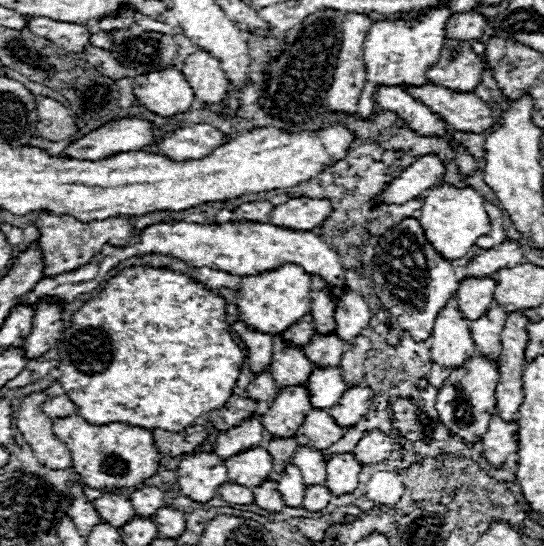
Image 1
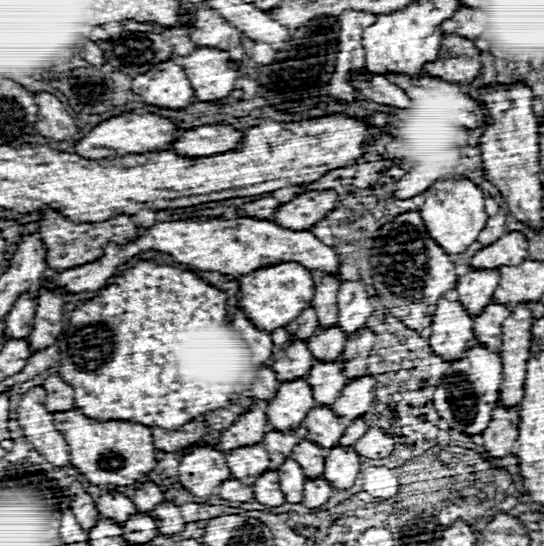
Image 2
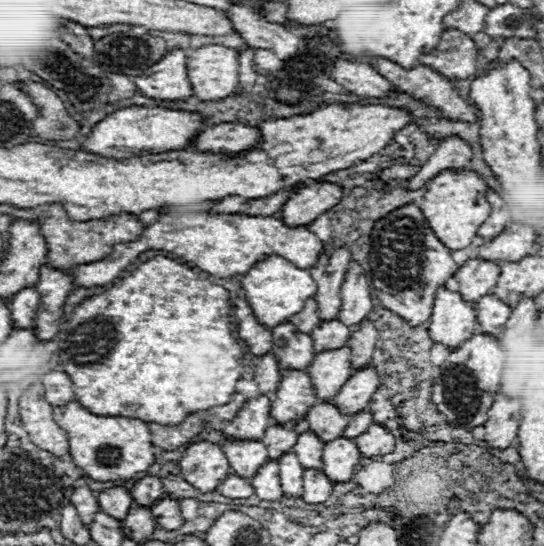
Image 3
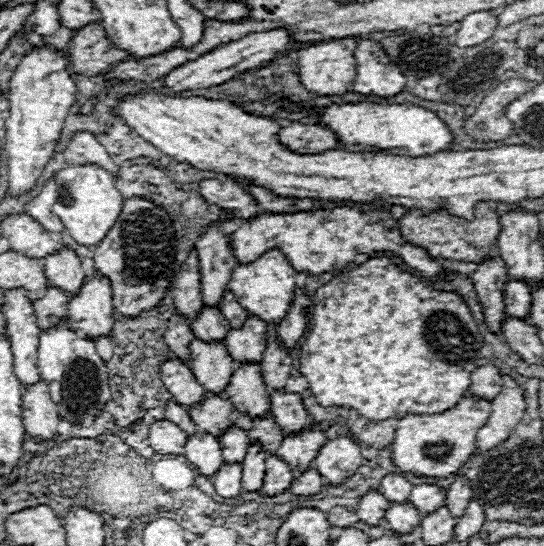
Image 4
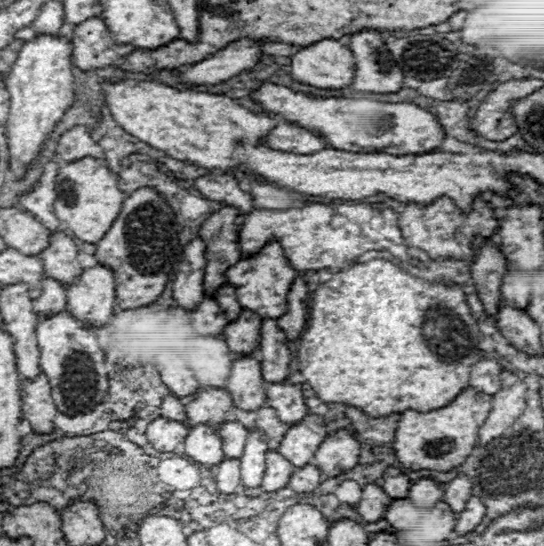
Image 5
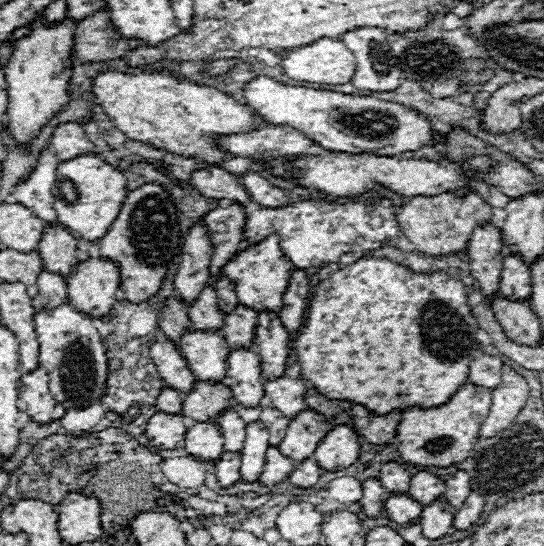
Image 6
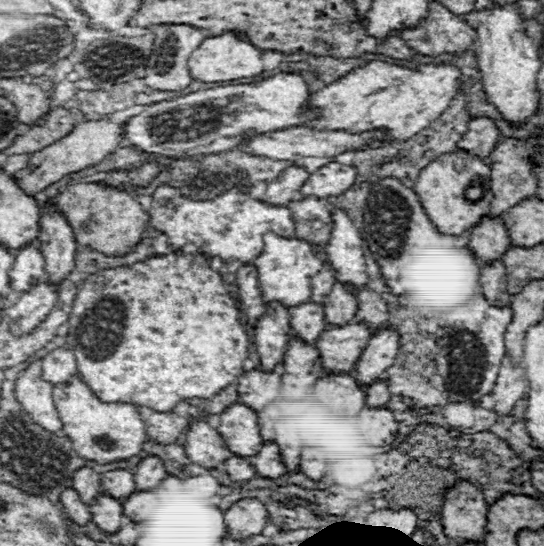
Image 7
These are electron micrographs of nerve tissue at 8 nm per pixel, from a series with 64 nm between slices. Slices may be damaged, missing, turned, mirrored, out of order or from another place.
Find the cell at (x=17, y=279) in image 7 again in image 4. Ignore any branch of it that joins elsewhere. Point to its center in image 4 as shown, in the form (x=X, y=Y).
(x=517, y=298)

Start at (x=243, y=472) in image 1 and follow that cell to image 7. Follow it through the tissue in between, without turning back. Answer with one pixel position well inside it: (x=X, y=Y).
(x=239, y=427)

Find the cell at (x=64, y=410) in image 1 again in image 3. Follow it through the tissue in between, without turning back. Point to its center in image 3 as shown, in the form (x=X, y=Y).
(x=58, y=388)

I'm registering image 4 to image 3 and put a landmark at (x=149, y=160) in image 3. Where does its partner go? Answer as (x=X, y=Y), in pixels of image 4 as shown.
(x=394, y=160)

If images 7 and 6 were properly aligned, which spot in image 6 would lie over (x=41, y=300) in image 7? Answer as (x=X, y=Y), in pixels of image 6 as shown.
(x=502, y=300)

